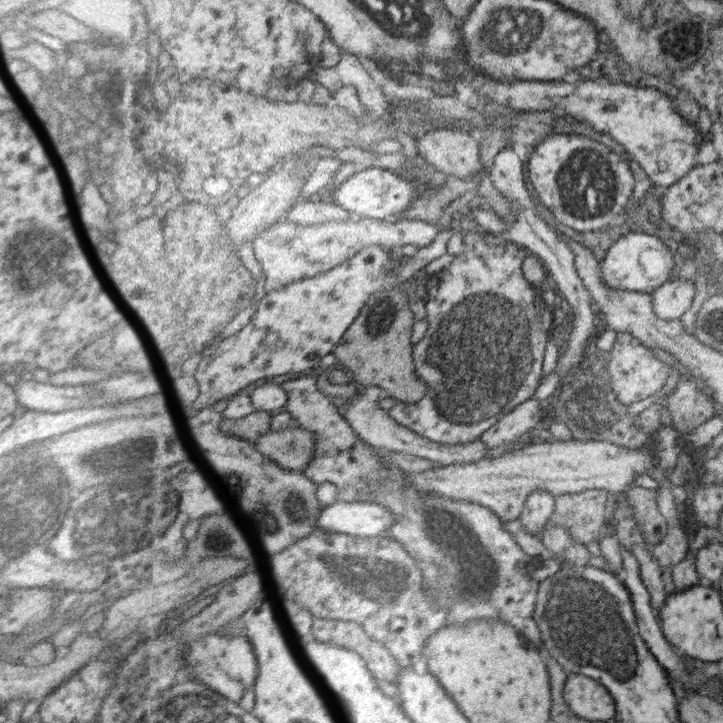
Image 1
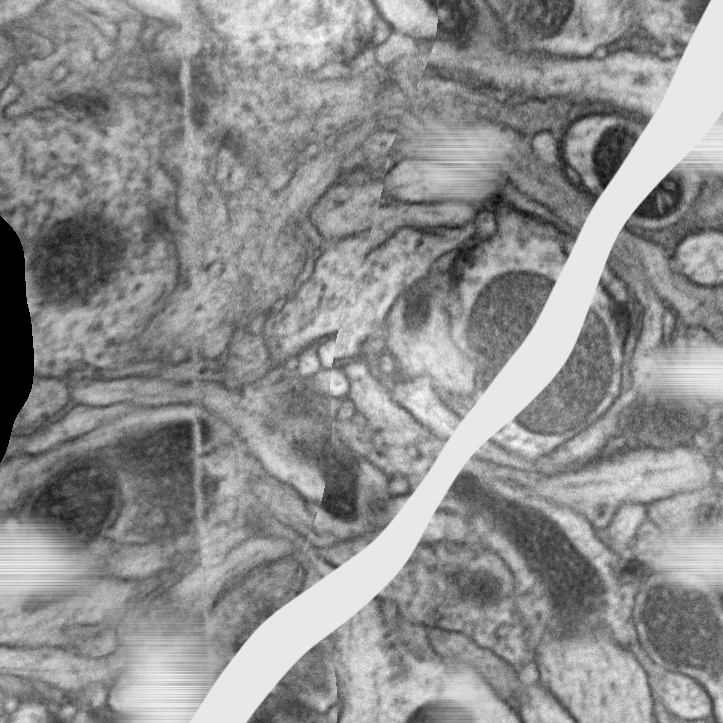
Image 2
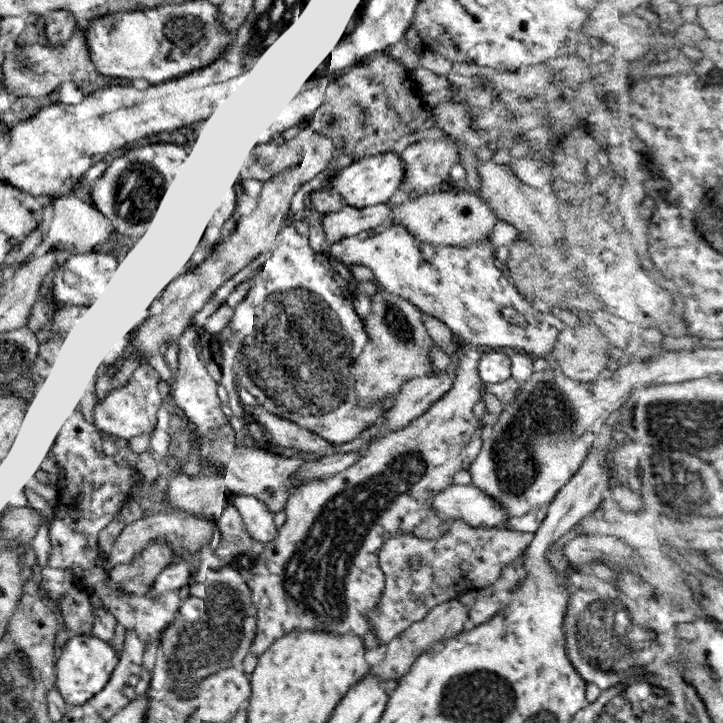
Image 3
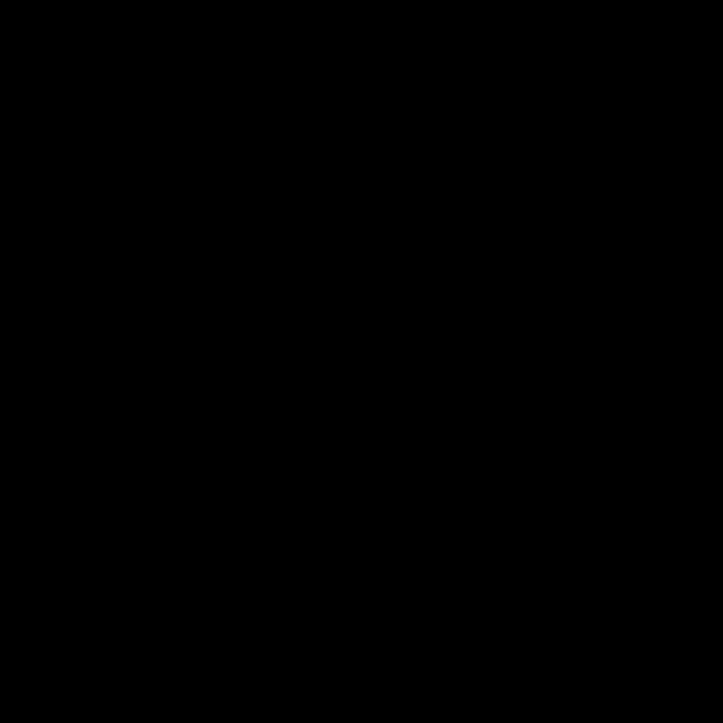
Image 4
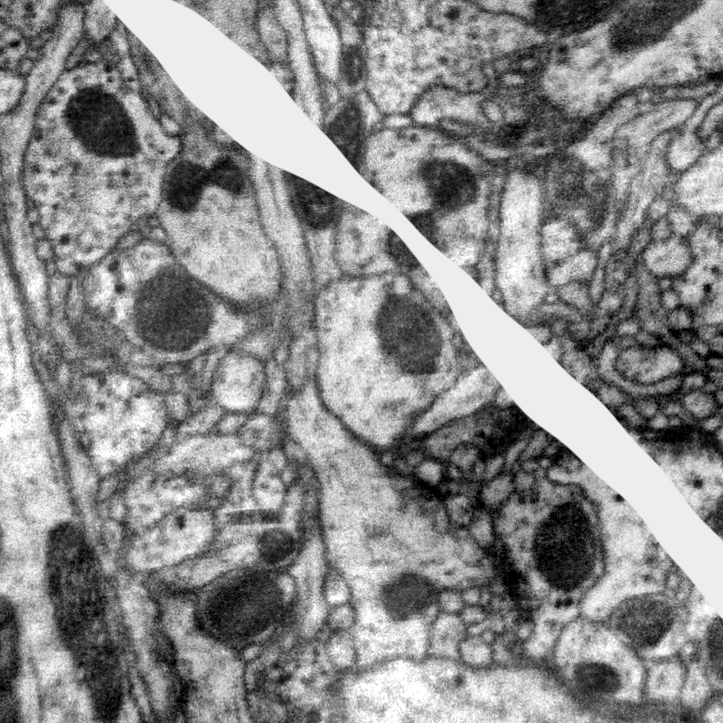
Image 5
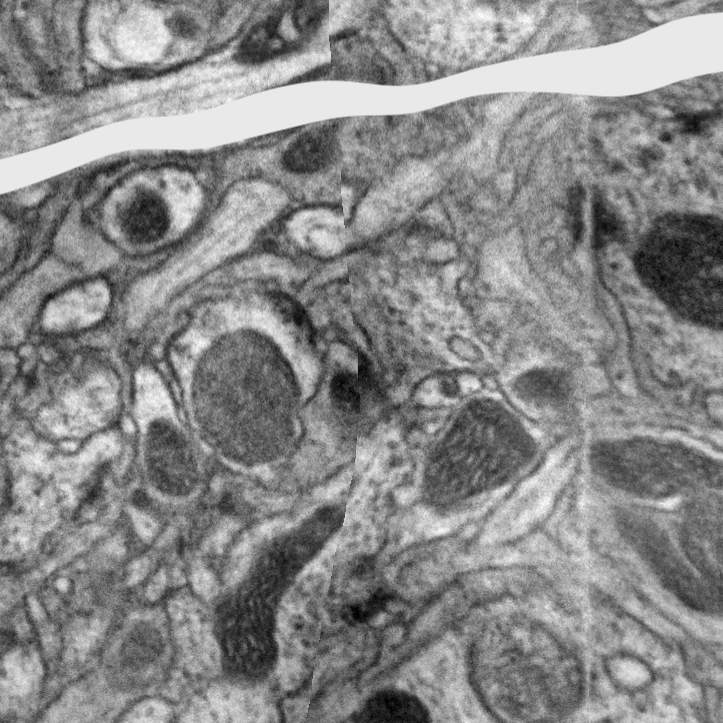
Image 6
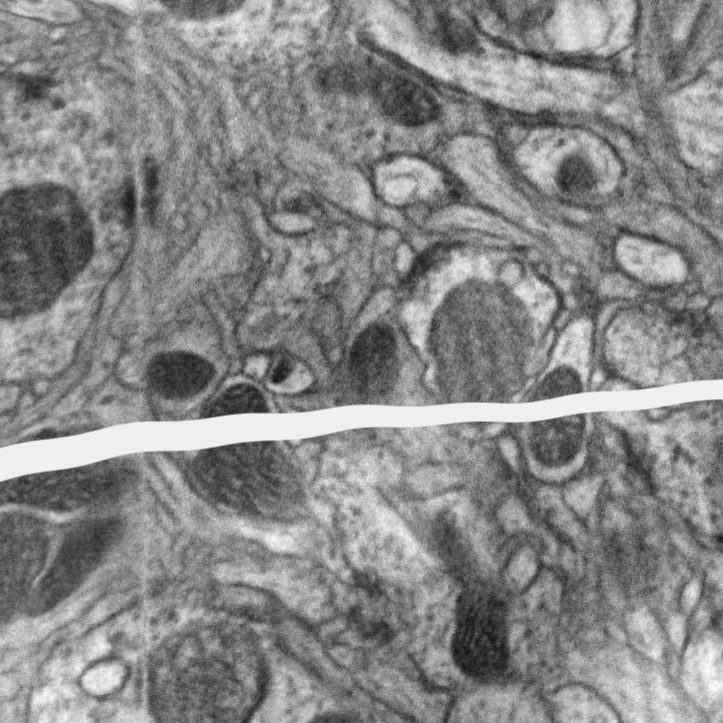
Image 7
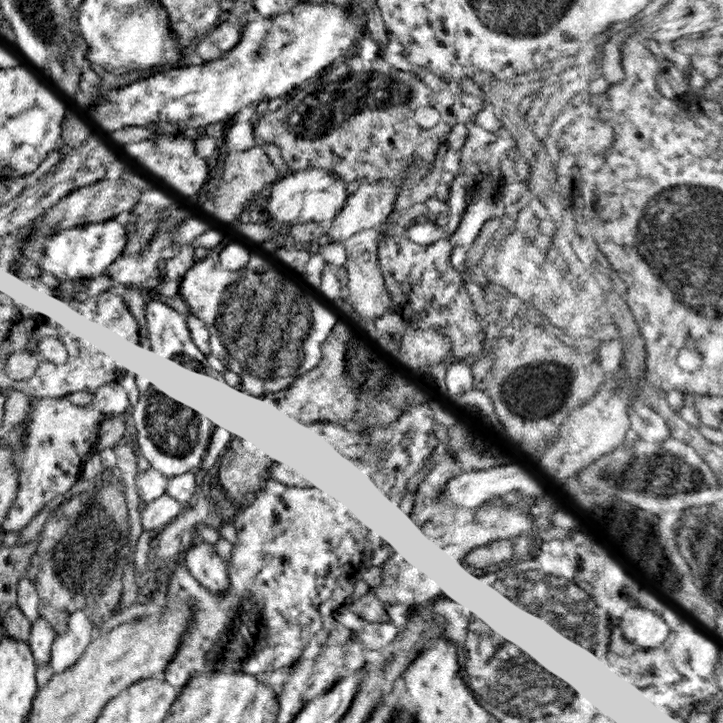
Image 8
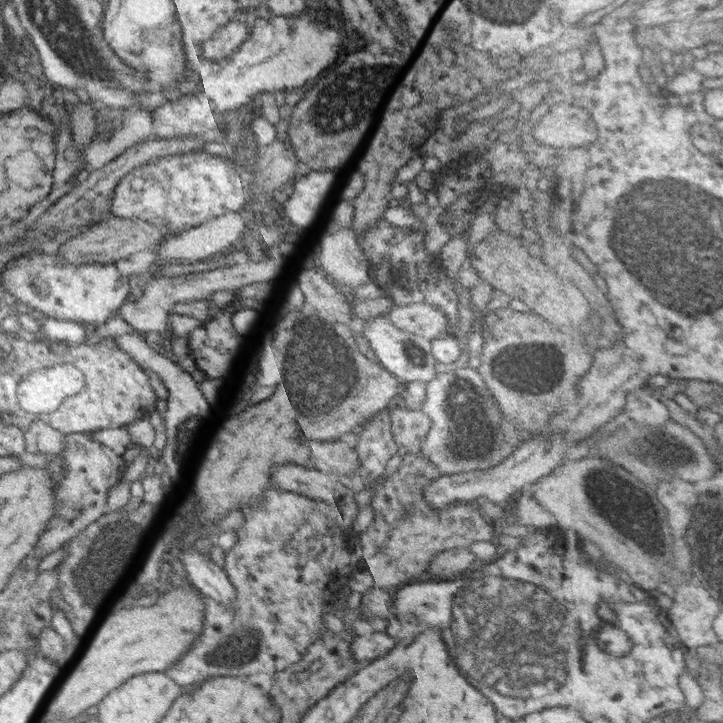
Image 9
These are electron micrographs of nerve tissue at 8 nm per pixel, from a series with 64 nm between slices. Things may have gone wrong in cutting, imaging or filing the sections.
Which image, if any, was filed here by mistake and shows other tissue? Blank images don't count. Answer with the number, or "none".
5

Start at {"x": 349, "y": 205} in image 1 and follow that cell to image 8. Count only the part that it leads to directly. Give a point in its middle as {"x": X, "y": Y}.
{"x": 310, "y": 195}

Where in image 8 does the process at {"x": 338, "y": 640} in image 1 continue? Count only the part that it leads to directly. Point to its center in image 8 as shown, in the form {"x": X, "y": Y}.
{"x": 336, "y": 653}

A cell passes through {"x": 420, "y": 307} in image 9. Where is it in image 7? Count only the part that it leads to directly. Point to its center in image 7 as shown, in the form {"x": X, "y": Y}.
{"x": 300, "y": 344}

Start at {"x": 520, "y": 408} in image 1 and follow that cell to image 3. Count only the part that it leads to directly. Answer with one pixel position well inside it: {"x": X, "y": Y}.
{"x": 284, "y": 432}

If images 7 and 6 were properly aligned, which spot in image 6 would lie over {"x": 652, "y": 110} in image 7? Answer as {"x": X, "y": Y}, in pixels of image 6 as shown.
{"x": 66, "y": 121}

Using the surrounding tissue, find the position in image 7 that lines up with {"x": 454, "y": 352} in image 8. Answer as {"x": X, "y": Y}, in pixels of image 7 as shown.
{"x": 264, "y": 340}

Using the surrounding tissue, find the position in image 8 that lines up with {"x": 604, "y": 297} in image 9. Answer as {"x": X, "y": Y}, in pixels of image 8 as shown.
{"x": 625, "y": 305}

